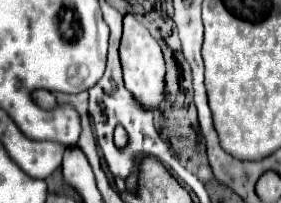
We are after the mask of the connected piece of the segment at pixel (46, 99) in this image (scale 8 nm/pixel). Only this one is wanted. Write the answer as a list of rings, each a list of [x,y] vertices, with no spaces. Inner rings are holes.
[[[39,89],[39,91],[35,91],[33,99],[35,99],[35,101],[37,101],[37,105],[39,105],[39,107],[43,107],[43,109],[55,109],[55,107],[57,107],[55,95],[53,95],[53,93],[49,93],[49,91]]]

